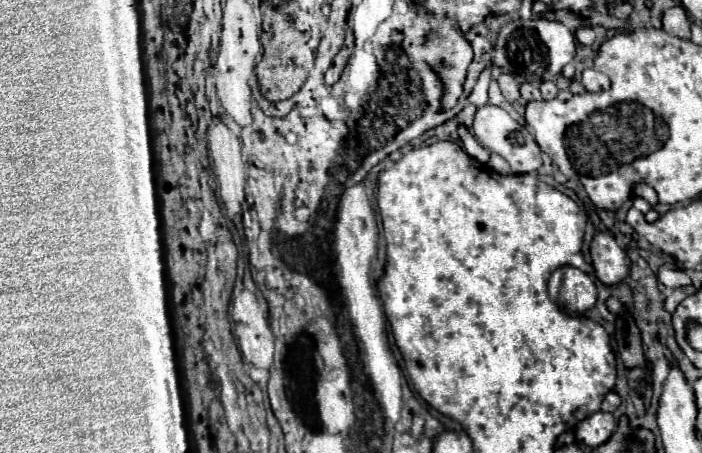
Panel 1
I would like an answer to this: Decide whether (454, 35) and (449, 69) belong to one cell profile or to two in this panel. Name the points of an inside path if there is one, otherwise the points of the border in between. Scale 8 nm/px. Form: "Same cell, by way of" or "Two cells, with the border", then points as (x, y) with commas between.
Same cell, by way of (459, 56), (458, 72)

